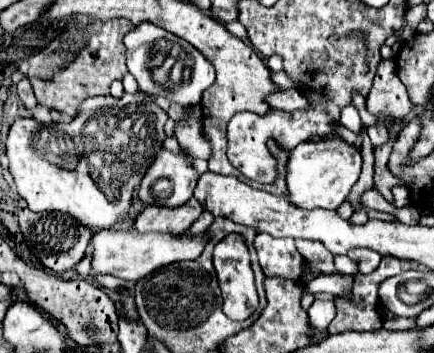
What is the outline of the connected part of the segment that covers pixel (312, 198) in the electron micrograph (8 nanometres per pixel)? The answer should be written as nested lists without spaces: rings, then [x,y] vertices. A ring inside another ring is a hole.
[[[340,137],[322,139],[318,143],[300,143],[292,149],[288,161],[288,201],[302,209],[338,209],[338,205],[350,195],[350,189],[360,177],[362,167],[362,149],[352,143],[346,143]]]

